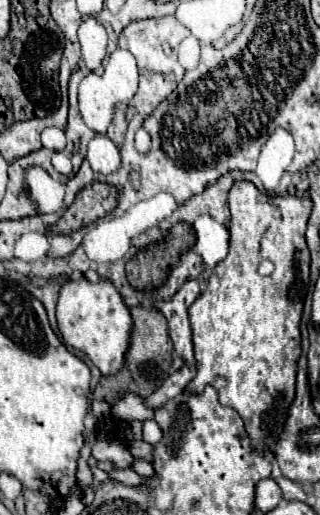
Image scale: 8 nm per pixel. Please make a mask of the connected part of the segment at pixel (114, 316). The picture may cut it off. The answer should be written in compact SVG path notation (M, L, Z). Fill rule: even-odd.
M88 280L66 282L60 290L56 318L64 342L84 352L104 376L116 374L124 366L124 354L130 346L132 334L132 316L118 290L112 286L112 282L108 280L102 280L100 284L92 284Z

